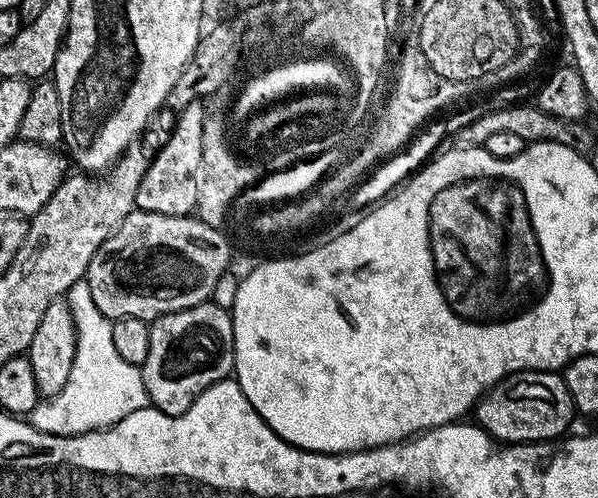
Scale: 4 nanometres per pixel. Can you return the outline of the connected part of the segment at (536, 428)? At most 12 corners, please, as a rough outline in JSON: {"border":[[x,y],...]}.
{"border":[[558,372],[513,373],[473,417],[496,442],[551,443],[577,414]]}

